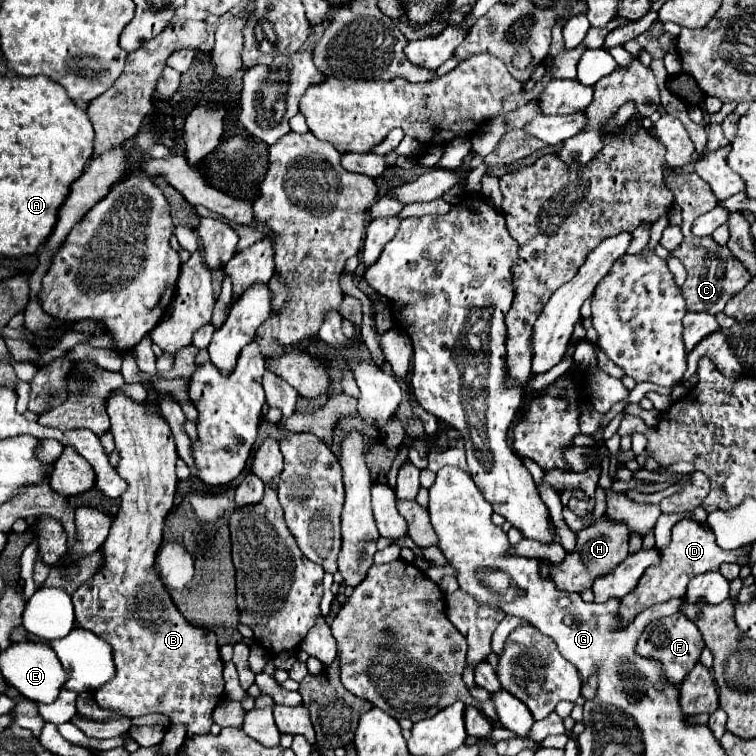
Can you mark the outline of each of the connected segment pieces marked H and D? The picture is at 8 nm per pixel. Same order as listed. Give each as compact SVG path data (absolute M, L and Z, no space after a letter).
M600 517L596 521L594 527L588 527L580 533L576 533L578 537L578 545L576 545L576 553L566 555L566 561L560 565L552 565L552 581L556 583L556 587L564 589L564 591L584 591L590 589L592 583L606 573L612 573L616 569L616 565L620 565L620 561L626 559L628 555L628 529L624 529L624 525L610 523L604 521L604 517Z
M682 519L678 521L674 527L672 527L672 539L666 547L658 549L660 551L660 563L658 567L652 565L644 571L644 575L640 577L636 589L622 599L620 603L620 609L618 609L618 625L616 629L624 629L626 625L630 625L634 621L634 617L650 607L650 605L656 605L656 603L664 603L672 597L684 597L686 595L686 587L690 583L692 577L696 575L702 575L702 573L708 573L708 571L718 571L718 567L722 563L732 563L736 561L738 557L742 555L748 555L750 553L750 545L744 547L744 549L738 549L736 553L728 553L724 549L720 549L716 545L716 539L712 537L712 531L706 531L702 529L696 521L692 519Z

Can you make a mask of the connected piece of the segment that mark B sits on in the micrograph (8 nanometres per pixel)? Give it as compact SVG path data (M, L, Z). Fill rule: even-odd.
M112 395L108 399L108 417L112 423L110 431L116 441L116 451L120 453L116 471L128 483L128 487L120 497L120 511L114 517L110 533L102 545L100 571L72 593L76 609L76 627L96 633L112 647L116 677L94 691L94 701L102 709L120 711L128 719L152 713L166 715L172 725L184 725L186 737L192 739L194 735L210 733L210 727L214 723L212 711L224 699L224 663L220 661L214 631L190 625L184 615L176 609L160 577L154 571L156 553L162 543L164 519L172 509L178 481L174 473L178 461L174 437L160 413L152 415L146 411L144 403L134 403L124 395Z

